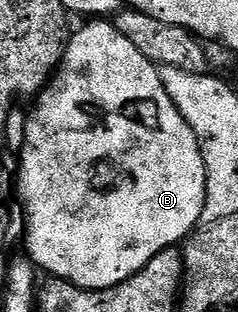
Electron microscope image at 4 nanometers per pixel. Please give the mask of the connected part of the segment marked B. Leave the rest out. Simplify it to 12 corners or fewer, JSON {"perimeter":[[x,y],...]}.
{"perimeter":[[93,19],[28,114],[27,256],[110,289],[202,224],[158,66]]}

